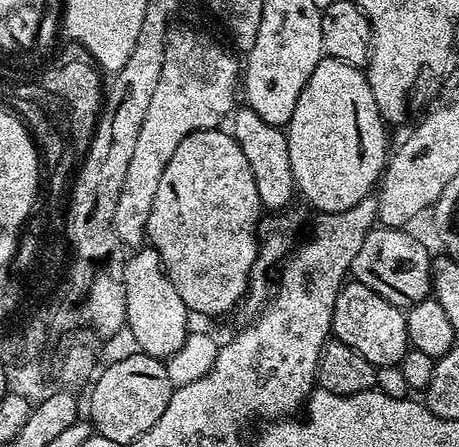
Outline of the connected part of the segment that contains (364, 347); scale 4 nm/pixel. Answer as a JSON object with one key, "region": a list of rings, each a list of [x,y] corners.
{"region":[[[349,280],[335,300],[331,334],[336,341],[355,348],[359,356],[367,356],[373,366],[395,366],[401,363],[403,356],[411,349],[405,316],[406,311],[402,307],[383,300],[379,292],[367,288],[361,282]]]}

